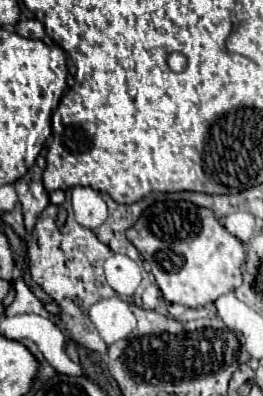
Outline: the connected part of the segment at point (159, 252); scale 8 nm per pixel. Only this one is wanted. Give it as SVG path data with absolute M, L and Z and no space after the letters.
M159 200L153 202L125 232L127 240L139 250L143 260L151 266L151 274L155 276L155 282L159 290L163 292L165 300L171 304L183 304L189 308L205 306L207 302L215 302L219 296L233 292L241 286L241 266L245 262L245 246L241 240L231 236L221 222L215 218L215 214L209 208L195 206L187 200Z

